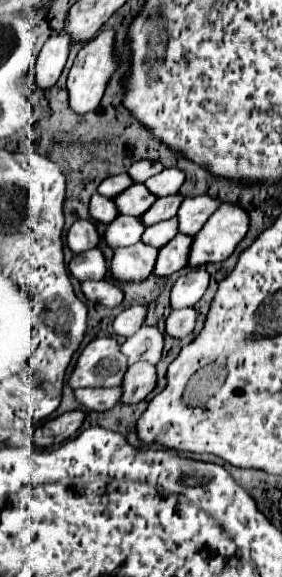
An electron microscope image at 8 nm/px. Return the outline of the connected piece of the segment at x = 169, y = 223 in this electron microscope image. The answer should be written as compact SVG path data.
M176 216L172 220L164 220L160 224L152 224L146 228L144 236L142 236L142 242L150 244L150 246L156 246L156 248L162 248L166 246L174 236L176 236Z

